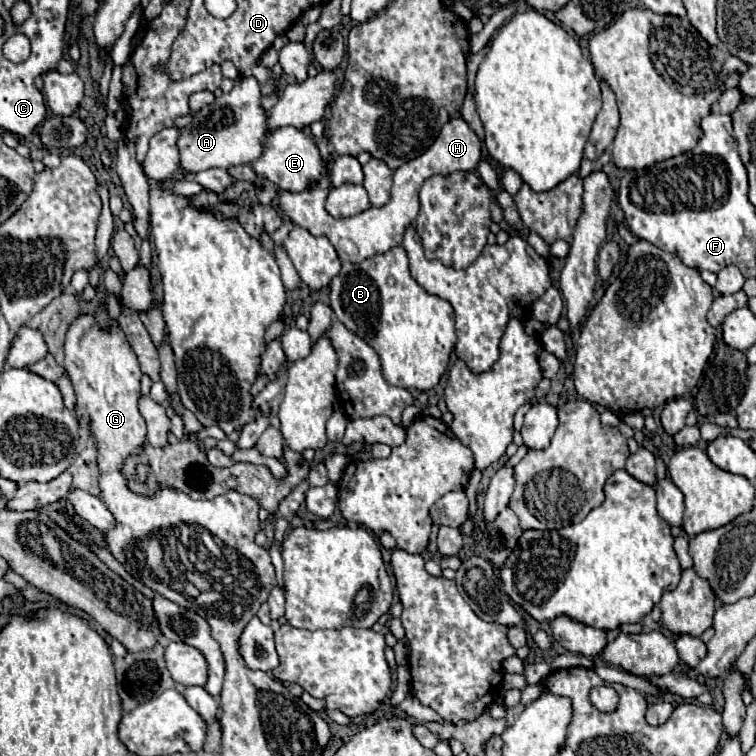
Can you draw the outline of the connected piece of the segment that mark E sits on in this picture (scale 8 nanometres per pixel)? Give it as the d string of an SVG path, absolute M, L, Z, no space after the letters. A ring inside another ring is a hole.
M286 126L284 130L274 130L268 134L262 156L248 166L258 174L258 178L272 182L276 188L286 192L300 192L306 190L310 182L318 180L322 172L322 158L312 138L308 138L302 130L292 130L292 126Z

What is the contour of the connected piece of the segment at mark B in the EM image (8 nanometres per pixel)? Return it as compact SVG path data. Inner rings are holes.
M396 246L384 254L376 254L366 258L360 264L342 264L340 274L330 284L330 306L334 316L356 336L366 340L382 360L382 374L388 384L400 386L406 390L432 390L438 386L442 374L448 368L450 354L456 348L456 328L454 328L454 310L452 306L428 294L418 282L412 278L408 268L408 256L404 254L402 246ZM394 278L394 286L388 280Z

